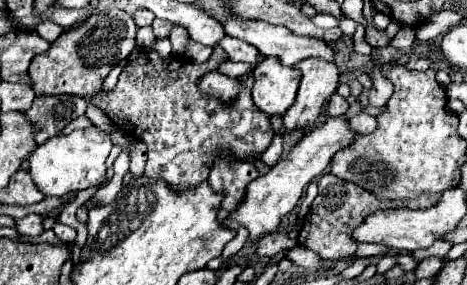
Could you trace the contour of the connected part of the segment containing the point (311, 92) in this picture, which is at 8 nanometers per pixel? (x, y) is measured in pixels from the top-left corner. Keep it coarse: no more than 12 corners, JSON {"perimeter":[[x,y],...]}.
{"perimeter":[[297,63],[303,77],[283,115],[287,133],[313,125],[339,85],[335,63]]}

